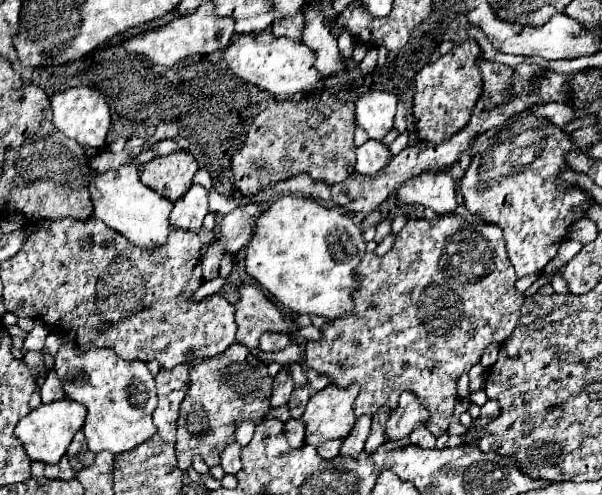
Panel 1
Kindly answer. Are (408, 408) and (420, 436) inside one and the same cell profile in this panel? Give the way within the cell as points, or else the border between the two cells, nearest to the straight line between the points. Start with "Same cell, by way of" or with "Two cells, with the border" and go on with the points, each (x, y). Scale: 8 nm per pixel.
Two cells, with the border (409, 437), (411, 435), (411, 432), (413, 432), (413, 430), (415, 429), (416, 425), (419, 425), (420, 423), (426, 423)

